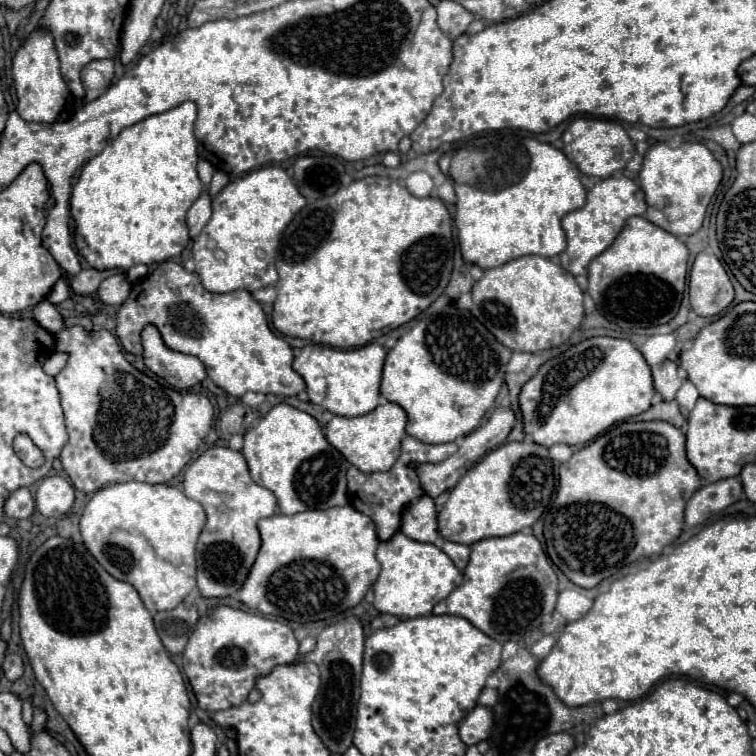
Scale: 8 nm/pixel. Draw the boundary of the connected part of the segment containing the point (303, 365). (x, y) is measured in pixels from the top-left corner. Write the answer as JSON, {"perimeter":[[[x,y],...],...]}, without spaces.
{"perimeter":[[[369,343],[359,349],[333,349],[325,345],[307,345],[301,349],[301,353],[293,361],[293,369],[305,379],[307,383],[307,395],[311,403],[321,405],[325,411],[331,411],[333,415],[343,415],[343,417],[357,417],[357,415],[367,415],[379,405],[379,385],[381,385],[381,373],[383,373],[383,363],[385,363],[387,351],[379,343]]]}

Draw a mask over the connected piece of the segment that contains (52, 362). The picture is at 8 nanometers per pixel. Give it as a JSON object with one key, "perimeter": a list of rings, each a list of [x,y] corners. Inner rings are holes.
{"perimeter":[[[53,353],[47,361],[45,361],[45,365],[43,365],[43,371],[47,373],[47,375],[51,375],[51,377],[55,377],[63,367],[65,367],[65,363],[67,363],[67,357],[63,355],[63,353]]]}

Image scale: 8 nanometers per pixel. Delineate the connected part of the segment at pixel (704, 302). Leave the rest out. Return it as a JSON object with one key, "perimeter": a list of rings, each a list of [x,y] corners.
{"perimeter":[[[699,253],[689,273],[689,301],[697,315],[713,317],[731,305],[733,285],[721,261],[713,253]]]}

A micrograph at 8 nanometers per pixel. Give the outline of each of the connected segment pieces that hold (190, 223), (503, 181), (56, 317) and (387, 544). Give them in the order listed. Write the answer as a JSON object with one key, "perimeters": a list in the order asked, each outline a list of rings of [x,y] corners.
{"perimeters":[[[[203,191],[201,197],[193,203],[193,207],[187,213],[187,227],[189,227],[191,239],[195,239],[203,231],[209,217],[211,217],[211,197],[207,191]]],[[[511,131],[479,133],[461,149],[461,153],[475,153],[455,157],[467,159],[467,163],[455,163],[459,165],[455,171],[461,171],[461,179],[455,181],[455,225],[463,259],[481,269],[493,269],[523,255],[559,255],[567,245],[561,229],[563,215],[585,205],[579,169],[563,151]]],[[[45,299],[45,301],[39,301],[39,303],[33,307],[33,319],[35,319],[43,329],[49,329],[49,333],[57,333],[57,331],[61,331],[61,329],[65,327],[59,311],[57,311],[55,305],[49,303],[47,299]]],[[[401,531],[395,533],[389,541],[381,541],[379,549],[377,549],[377,561],[381,563],[381,573],[373,585],[373,593],[375,593],[375,609],[381,613],[389,613],[389,615],[397,615],[397,617],[421,617],[421,615],[429,615],[433,611],[433,607],[443,601],[455,587],[461,585],[463,575],[461,571],[453,565],[453,561],[433,543],[421,543],[421,541],[413,541],[409,537],[405,537]]]]}

